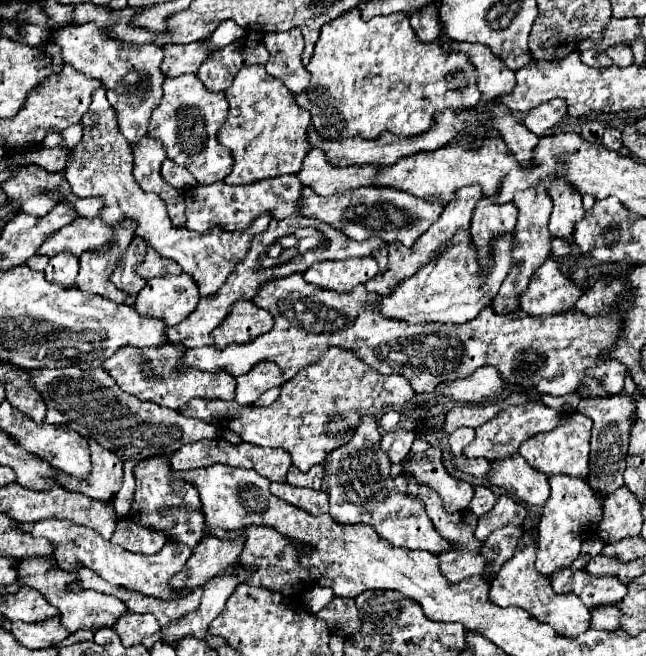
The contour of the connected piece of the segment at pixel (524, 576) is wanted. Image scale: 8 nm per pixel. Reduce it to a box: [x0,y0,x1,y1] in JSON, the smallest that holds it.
[490,533,590,639]

